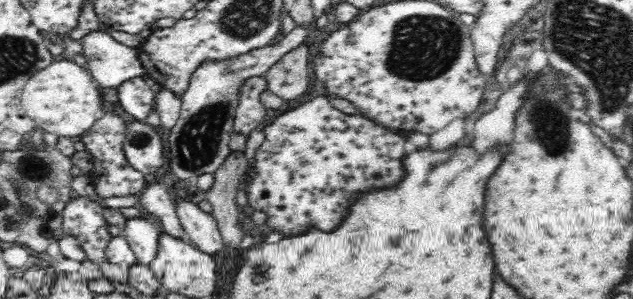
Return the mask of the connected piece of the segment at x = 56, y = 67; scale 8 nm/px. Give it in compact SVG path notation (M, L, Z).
M55 58L53 63L36 71L25 82L20 100L27 117L33 119L37 128L41 127L41 129L44 129L48 137L71 138L83 135L99 118L105 115L103 109L105 101L99 92L99 85L97 85L89 70L73 62L73 60Z

